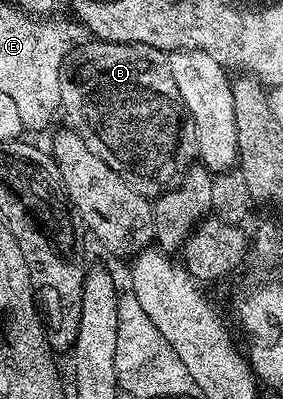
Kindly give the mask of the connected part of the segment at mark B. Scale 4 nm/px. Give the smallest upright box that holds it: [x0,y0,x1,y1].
[59,39,197,199]

